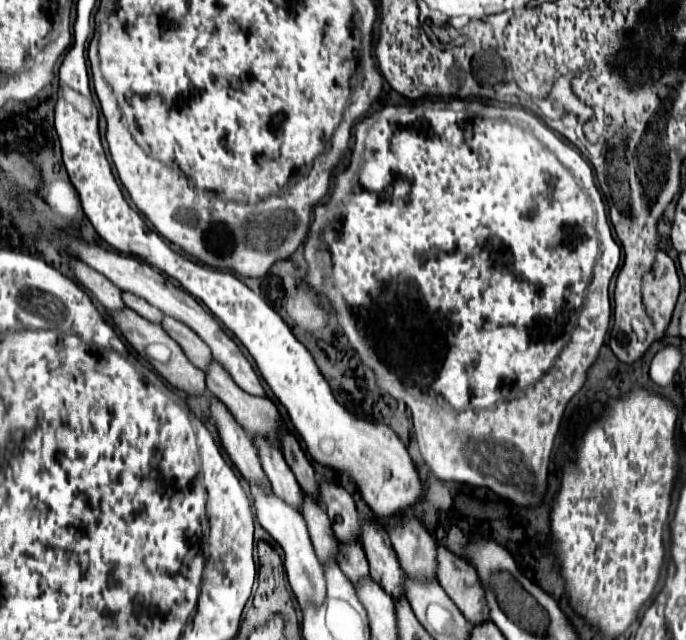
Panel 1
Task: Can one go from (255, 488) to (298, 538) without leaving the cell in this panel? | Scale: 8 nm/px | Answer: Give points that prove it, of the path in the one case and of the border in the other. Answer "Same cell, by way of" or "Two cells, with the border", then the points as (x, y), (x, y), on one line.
Same cell, by way of (277, 513)

